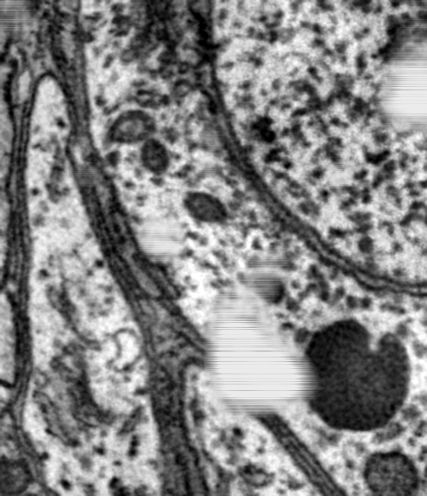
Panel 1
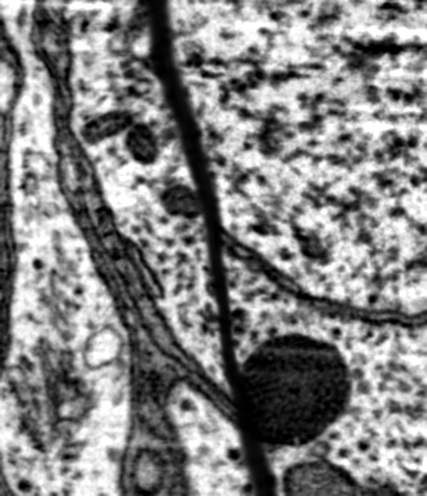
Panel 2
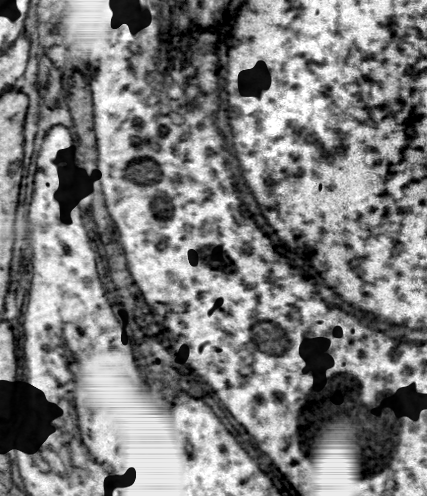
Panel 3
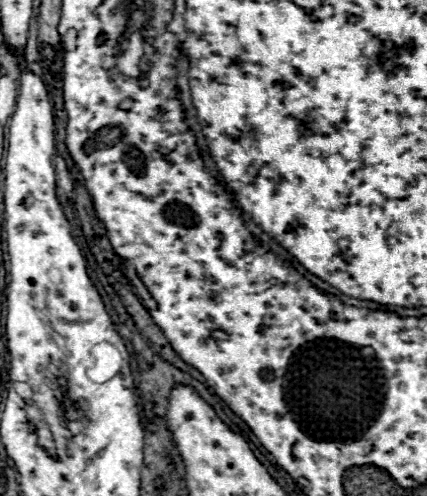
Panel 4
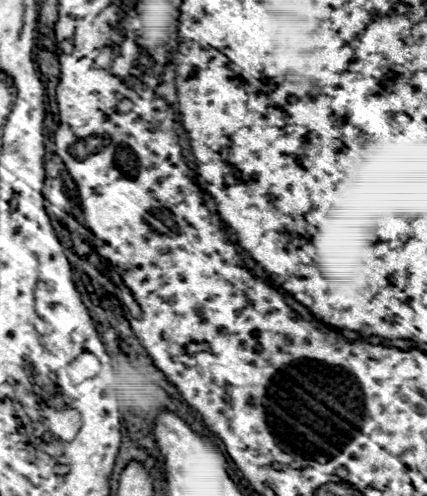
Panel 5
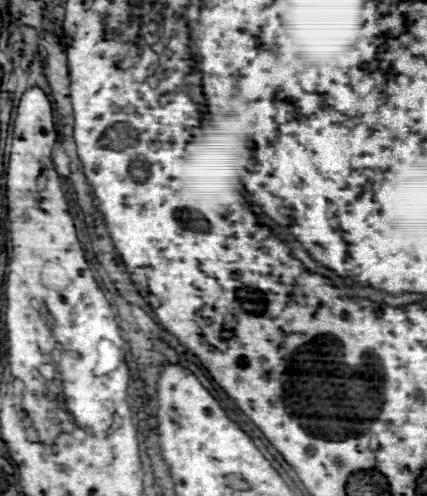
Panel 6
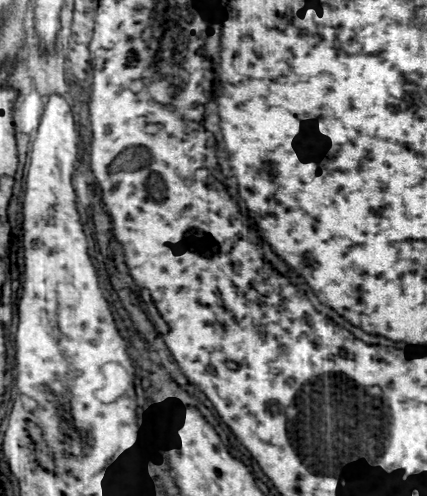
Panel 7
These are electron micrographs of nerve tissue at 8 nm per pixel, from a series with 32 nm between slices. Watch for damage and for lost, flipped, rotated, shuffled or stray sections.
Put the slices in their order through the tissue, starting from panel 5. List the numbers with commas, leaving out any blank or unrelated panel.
5, 2, 4, 7, 1, 6, 3

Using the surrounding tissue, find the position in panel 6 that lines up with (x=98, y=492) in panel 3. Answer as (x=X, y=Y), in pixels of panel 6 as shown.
(x=83, y=458)

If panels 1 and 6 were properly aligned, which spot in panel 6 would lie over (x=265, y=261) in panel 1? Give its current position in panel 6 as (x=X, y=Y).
(x=246, y=272)

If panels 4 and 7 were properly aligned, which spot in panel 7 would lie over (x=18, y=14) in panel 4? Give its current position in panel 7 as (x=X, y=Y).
(x=48, y=30)

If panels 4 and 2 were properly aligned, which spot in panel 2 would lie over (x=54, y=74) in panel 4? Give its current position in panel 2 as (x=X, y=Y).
(x=59, y=59)

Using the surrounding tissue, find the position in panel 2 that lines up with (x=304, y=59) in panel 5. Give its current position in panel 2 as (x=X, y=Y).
(x=267, y=40)

